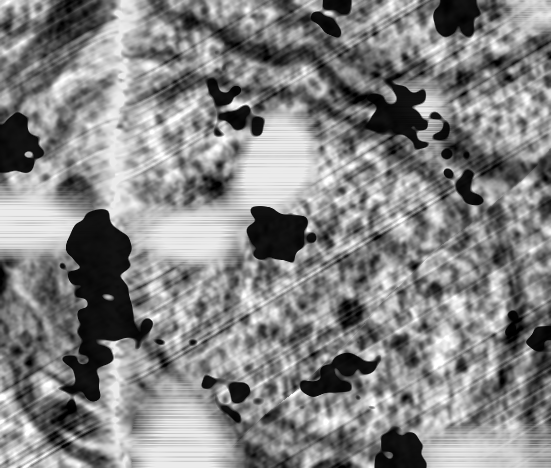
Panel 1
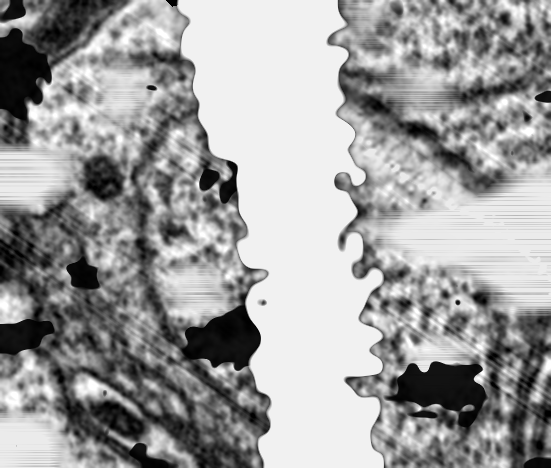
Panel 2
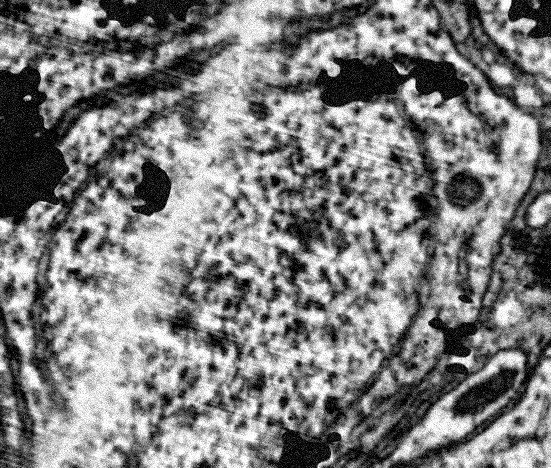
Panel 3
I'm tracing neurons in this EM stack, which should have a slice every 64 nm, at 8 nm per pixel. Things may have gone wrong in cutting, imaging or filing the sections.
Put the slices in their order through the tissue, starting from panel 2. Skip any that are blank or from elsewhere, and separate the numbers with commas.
2, 1, 3

